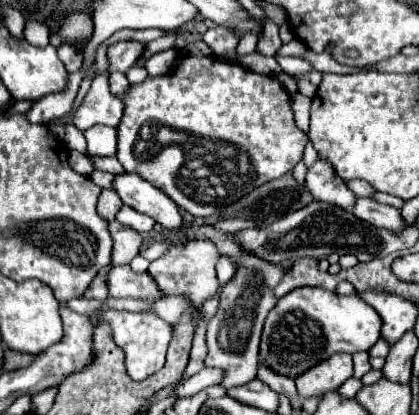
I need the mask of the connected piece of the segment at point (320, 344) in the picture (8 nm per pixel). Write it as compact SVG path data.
M301 286L277 300L269 312L261 336L261 360L273 370L295 378L335 352L369 350L379 340L381 318L355 294L339 296L323 288Z

